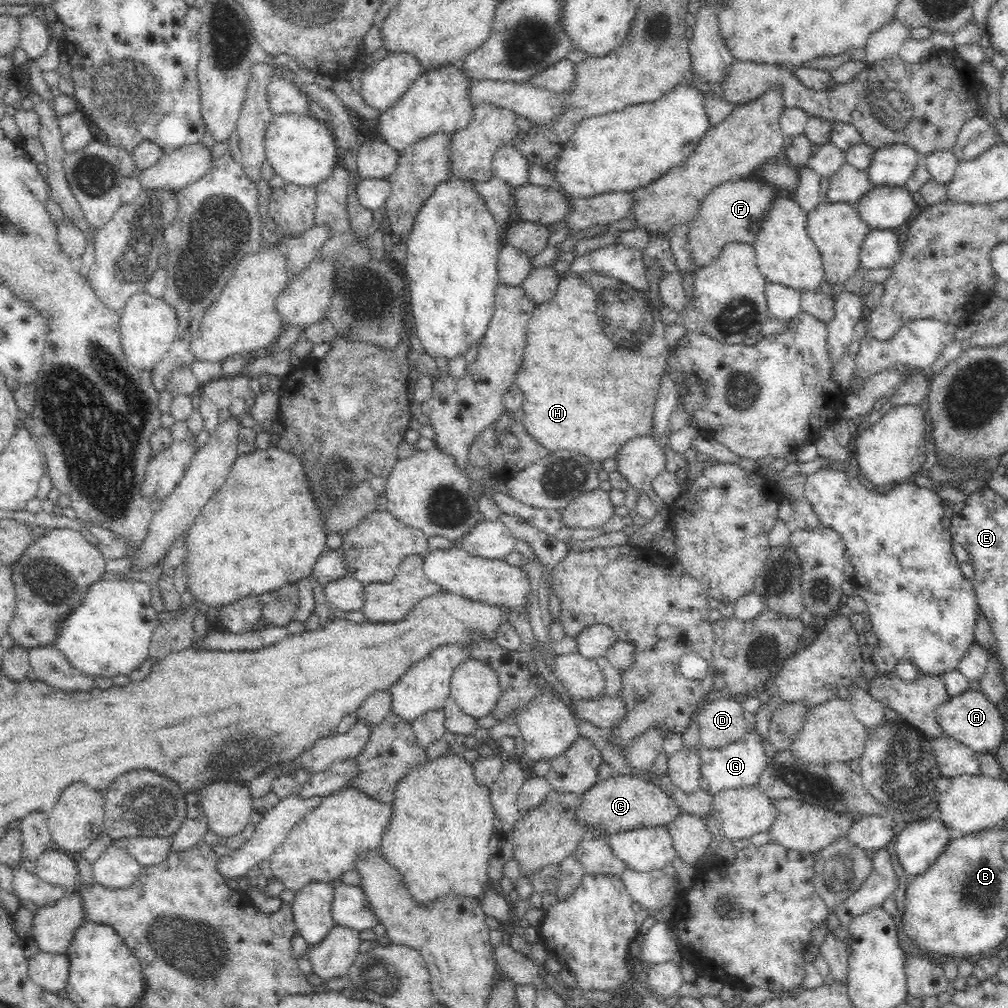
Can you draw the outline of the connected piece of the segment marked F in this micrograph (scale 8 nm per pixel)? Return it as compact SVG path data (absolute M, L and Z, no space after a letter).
M759 177L728 181L712 189L702 201L698 212L690 222L688 230L688 251L698 266L712 263L728 243L740 242L752 245L768 206L774 198L783 195L780 188L772 183L764 184Z

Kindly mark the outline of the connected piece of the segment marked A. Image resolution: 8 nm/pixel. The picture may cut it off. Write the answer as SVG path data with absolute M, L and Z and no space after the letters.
M968 688L949 697L937 708L936 720L944 736L954 738L978 754L992 752L1006 741L1005 719L1000 715L996 703L992 703L982 691Z

